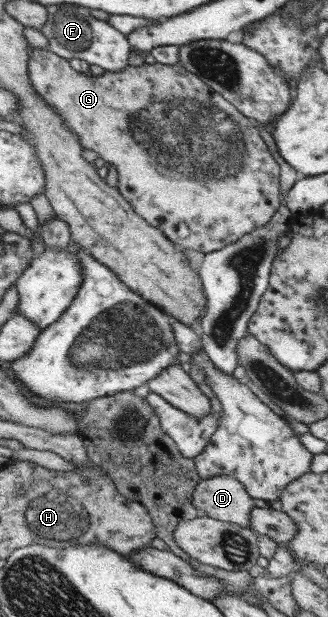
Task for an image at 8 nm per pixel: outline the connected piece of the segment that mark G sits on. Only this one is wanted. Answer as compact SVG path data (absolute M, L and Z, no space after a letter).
M34 48L31 62L28 66L28 75L32 81L32 87L46 100L48 105L55 107L63 119L67 121L74 133L77 133L82 146L95 151L99 157L98 162L113 164L118 173L118 188L122 195L135 207L135 210L144 216L154 227L160 228L167 237L186 252L201 256L211 251L219 250L229 243L252 231L254 228L263 226L280 206L278 193L278 164L275 162L267 145L259 137L256 124L230 102L225 100L219 92L215 92L199 77L186 71L181 63L166 65L164 63L145 64L140 66L128 66L122 71L106 71L101 76L85 75L84 72L76 71L71 66L70 59L59 57L47 49Z

